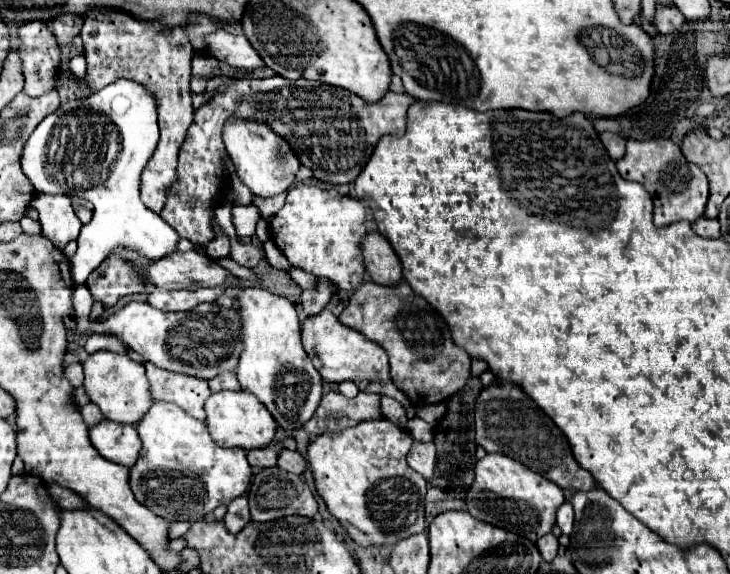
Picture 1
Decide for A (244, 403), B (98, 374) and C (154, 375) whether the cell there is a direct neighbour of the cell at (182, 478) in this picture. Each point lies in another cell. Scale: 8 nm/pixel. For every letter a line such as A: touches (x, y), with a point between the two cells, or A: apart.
A: touches (217, 443)
B: touches (145, 413)
C: touches (180, 407)

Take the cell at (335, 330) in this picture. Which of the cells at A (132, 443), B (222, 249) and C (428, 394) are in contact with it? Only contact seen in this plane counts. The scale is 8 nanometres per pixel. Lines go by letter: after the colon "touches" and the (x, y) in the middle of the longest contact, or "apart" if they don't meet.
A: apart
B: apart
C: touches (386, 355)

